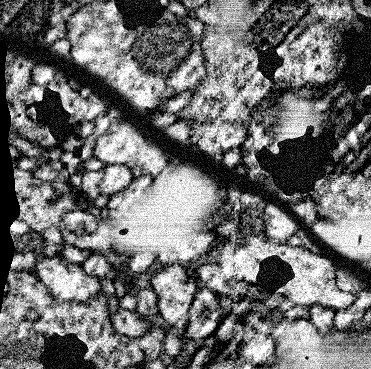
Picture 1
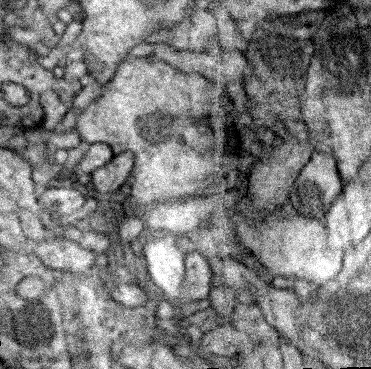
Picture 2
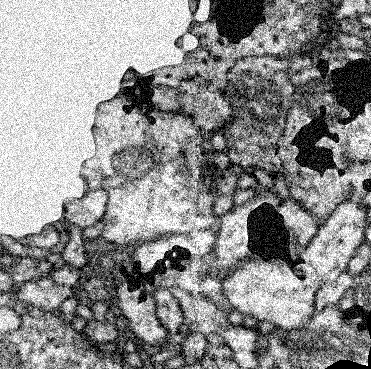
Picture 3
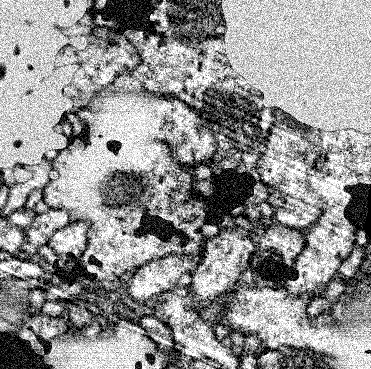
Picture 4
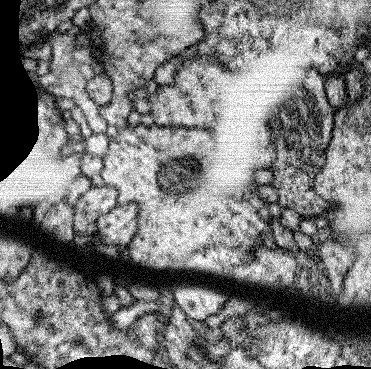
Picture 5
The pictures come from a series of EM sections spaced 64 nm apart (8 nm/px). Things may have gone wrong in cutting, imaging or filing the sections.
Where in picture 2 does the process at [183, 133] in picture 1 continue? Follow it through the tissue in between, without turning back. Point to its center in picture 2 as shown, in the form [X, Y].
[163, 52]

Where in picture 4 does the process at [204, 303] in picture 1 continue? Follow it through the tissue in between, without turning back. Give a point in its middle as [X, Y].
[157, 332]

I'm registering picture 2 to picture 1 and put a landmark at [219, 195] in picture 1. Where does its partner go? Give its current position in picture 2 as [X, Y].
[203, 161]

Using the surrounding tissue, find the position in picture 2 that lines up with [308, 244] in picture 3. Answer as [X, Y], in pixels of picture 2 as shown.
[335, 201]

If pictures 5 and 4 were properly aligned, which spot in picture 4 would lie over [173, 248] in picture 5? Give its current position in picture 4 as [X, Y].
[124, 262]

